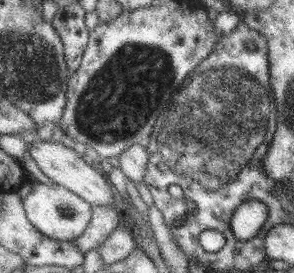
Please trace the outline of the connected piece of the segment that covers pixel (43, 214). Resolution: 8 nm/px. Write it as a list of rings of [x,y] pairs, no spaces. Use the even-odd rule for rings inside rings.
[[[35,182],[32,191],[23,199],[27,217],[44,236],[60,240],[75,241],[80,239],[92,220],[92,204],[69,188],[54,183],[51,186]]]

